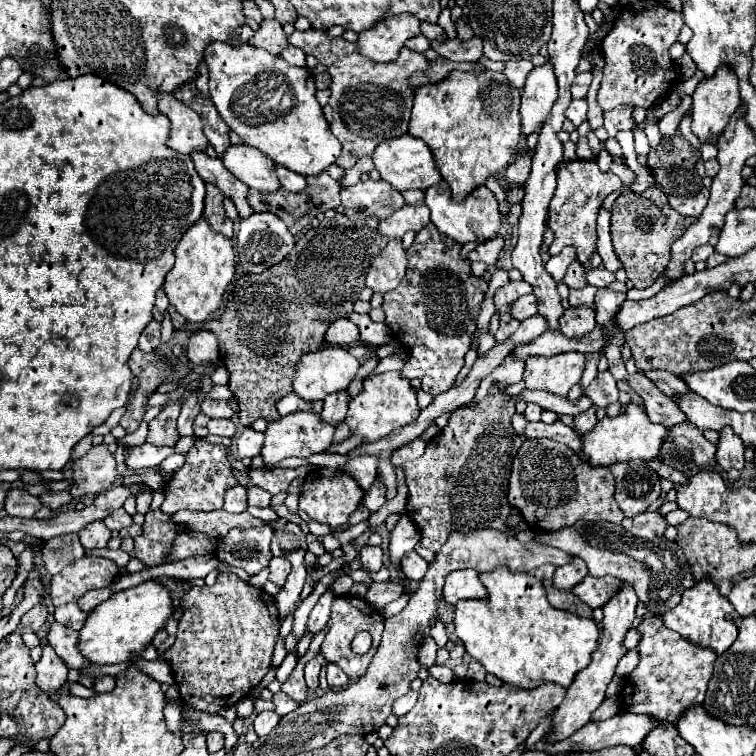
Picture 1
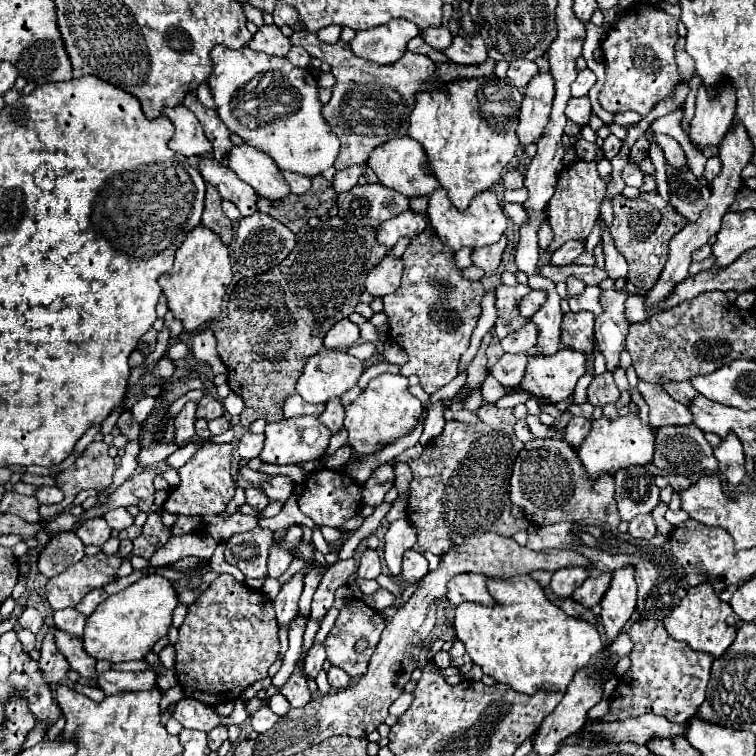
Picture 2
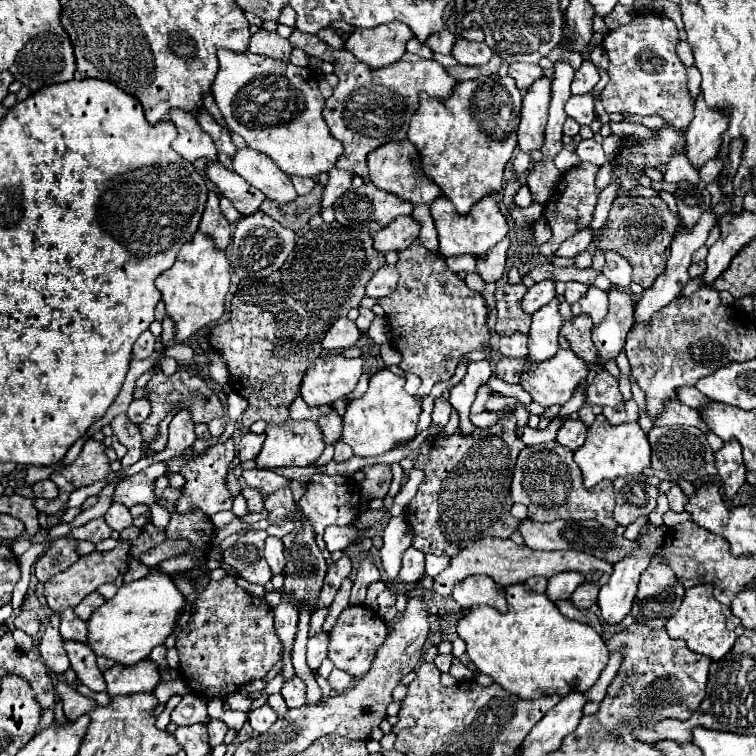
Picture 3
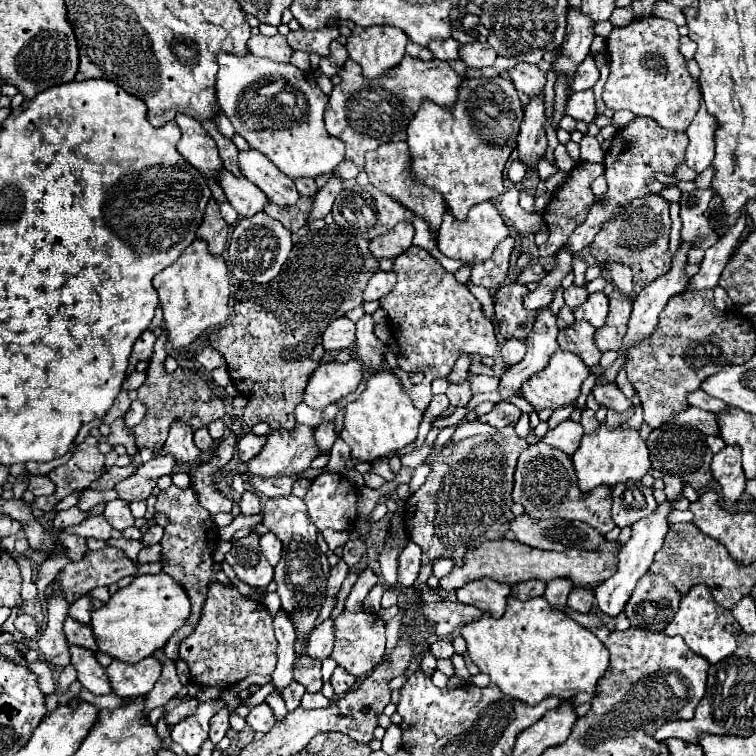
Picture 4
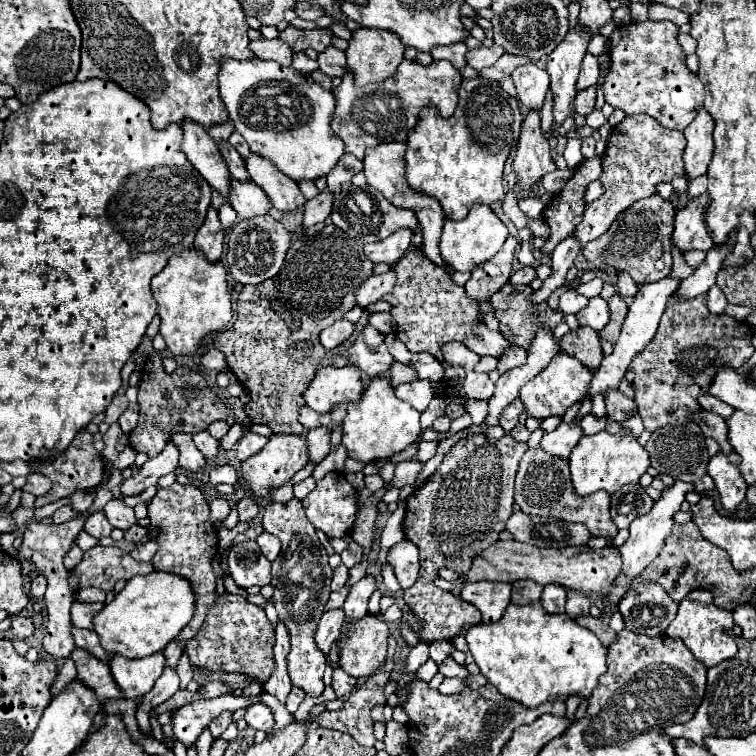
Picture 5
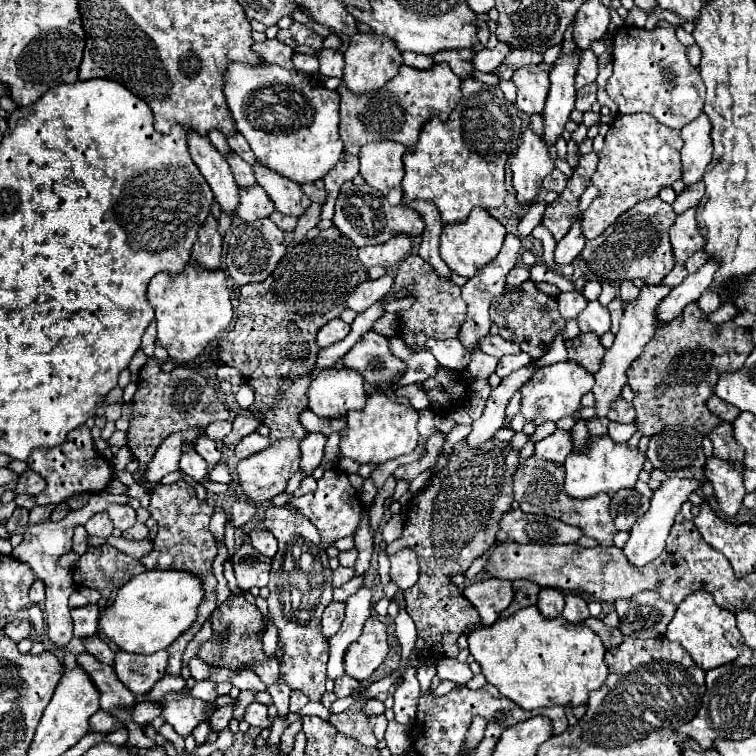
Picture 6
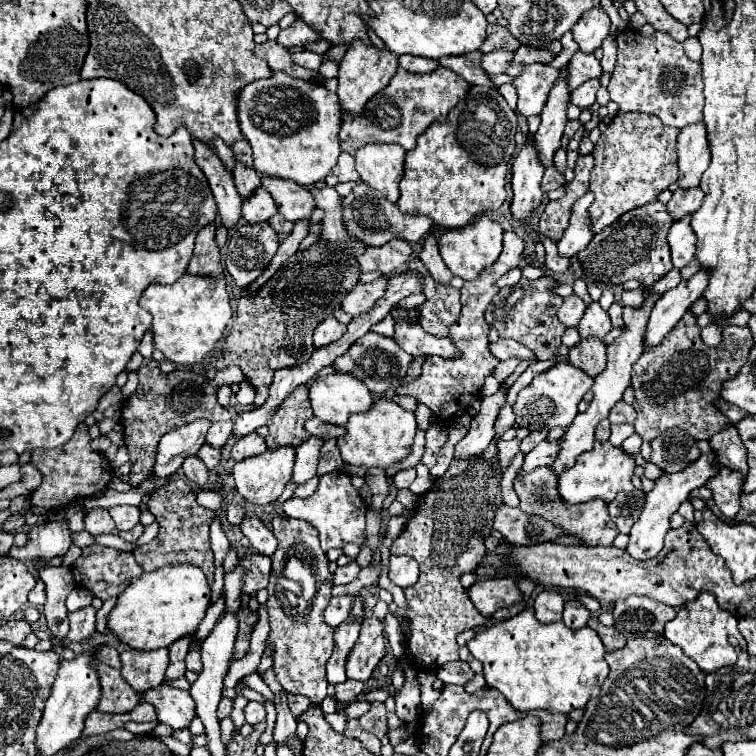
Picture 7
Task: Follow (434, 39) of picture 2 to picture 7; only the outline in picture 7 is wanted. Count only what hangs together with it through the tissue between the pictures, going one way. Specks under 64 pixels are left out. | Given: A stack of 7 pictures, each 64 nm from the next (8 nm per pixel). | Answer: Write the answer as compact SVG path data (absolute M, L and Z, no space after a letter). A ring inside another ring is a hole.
M468 52L464 56L444 56L440 58L438 62L450 70L454 70L458 76L462 76L466 82L470 84L482 84L482 86L490 86L490 88L496 88L490 80L488 80L488 74L482 72L480 68L480 56L482 52Z

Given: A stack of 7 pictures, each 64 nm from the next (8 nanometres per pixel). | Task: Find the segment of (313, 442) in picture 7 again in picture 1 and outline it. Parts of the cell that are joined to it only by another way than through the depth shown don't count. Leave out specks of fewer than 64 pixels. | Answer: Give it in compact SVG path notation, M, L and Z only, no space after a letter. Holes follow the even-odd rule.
M340 390L340 392L328 394L328 396L324 398L322 418L328 420L332 426L336 426L340 420L344 420L344 416L346 416L346 412L348 412L348 402L350 402L348 390Z

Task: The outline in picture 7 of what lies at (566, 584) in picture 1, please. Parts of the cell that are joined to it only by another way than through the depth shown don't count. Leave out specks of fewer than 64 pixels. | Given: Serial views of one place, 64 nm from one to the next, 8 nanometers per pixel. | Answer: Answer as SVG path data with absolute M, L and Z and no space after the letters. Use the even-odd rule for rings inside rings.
M542 590L534 600L534 612L540 622L558 622L562 620L564 598L554 590Z

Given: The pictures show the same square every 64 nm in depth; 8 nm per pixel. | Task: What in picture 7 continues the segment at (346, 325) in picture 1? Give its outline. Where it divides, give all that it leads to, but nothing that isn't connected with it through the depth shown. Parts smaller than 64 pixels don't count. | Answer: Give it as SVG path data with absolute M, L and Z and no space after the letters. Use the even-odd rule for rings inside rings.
M330 316L328 320L324 320L322 324L318 324L316 332L314 332L314 344L316 348L320 346L326 346L326 344L332 344L336 342L338 338L342 338L346 332L346 326L340 324L334 316Z

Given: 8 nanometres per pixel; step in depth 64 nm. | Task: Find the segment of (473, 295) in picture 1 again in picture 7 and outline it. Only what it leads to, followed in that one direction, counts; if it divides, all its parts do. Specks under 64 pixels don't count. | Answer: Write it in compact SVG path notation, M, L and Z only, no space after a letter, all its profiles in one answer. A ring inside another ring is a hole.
M412 258L406 266L406 272L418 272L424 278L422 294L426 296L426 302L416 308L416 324L420 324L424 332L436 338L446 338L448 328L456 324L462 310L460 292L450 284L434 282L420 258ZM498 338L498 342L490 344L488 348L490 348L490 352L492 352L498 360L506 360L506 358L520 358L520 360L536 362L536 356L532 356L532 352L528 352L528 348L524 348L520 342L514 342L514 340Z

